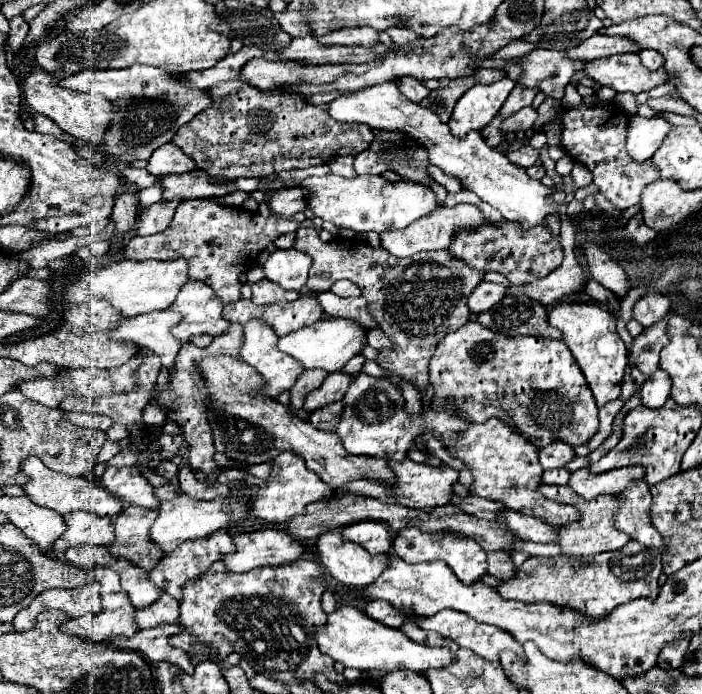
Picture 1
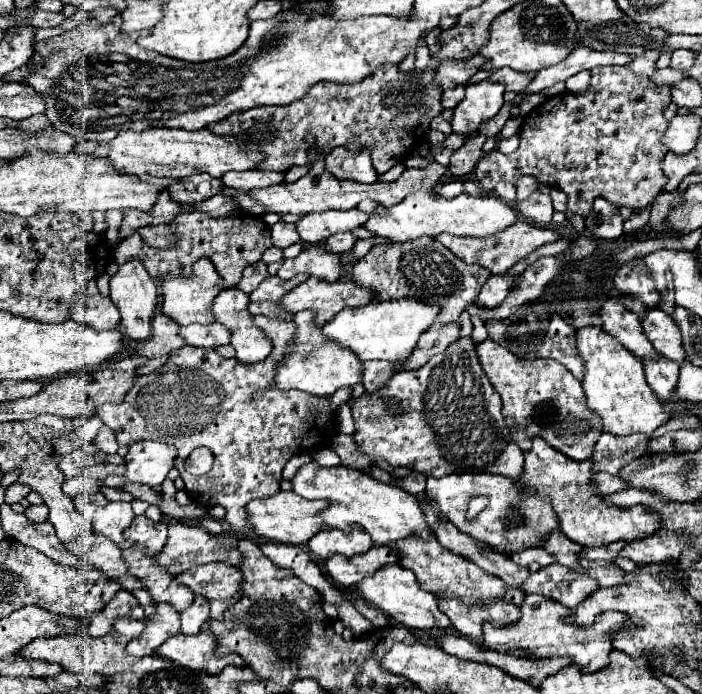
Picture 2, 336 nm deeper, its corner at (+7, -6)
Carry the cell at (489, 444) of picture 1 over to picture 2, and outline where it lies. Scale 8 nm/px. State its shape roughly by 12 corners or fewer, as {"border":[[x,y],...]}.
{"border":[[532,437],[522,497],[550,497],[580,545],[632,541],[660,527],[644,507],[602,505],[590,461]]}

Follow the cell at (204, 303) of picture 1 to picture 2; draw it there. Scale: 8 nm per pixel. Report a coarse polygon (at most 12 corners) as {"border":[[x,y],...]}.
{"border":[[226,289],[212,301],[216,323],[230,329],[236,359],[258,363],[270,339],[248,313],[248,295]]}

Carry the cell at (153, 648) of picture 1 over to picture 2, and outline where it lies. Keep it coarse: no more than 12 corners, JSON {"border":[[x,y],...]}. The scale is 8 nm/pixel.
{"border":[[208,625],[196,635],[174,635],[158,655],[192,671],[244,667],[238,655],[214,657]]}

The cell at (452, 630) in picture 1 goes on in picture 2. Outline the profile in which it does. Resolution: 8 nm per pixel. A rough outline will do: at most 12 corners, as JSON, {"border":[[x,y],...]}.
{"border":[[526,595],[516,623],[482,625],[486,649],[530,659],[570,657],[582,673],[608,665],[622,613],[590,629],[564,605]]}

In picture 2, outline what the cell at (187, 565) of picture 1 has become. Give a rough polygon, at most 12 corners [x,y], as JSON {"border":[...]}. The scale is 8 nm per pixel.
{"border":[[210,563],[176,575],[176,581],[210,601],[222,619],[240,597],[242,573]]}

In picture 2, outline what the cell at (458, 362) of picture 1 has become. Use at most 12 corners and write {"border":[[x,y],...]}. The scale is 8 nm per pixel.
{"border":[[476,343],[510,437],[590,459],[602,421],[562,363]]}

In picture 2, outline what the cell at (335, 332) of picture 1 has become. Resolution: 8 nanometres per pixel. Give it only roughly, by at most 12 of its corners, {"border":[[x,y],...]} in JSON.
{"border":[[414,299],[344,309],[322,327],[358,361],[402,361],[436,307]]}

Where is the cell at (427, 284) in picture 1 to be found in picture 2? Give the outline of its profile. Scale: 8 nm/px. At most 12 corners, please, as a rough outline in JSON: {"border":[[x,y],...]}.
{"border":[[432,237],[374,245],[350,279],[372,303],[452,323],[492,273]]}

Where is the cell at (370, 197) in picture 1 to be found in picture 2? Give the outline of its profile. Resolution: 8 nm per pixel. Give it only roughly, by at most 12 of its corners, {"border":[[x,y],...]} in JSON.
{"border":[[412,193],[362,225],[412,241],[490,237],[518,219],[498,197]]}

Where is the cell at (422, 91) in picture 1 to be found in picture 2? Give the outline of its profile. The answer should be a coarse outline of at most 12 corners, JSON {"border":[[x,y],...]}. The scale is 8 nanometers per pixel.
{"border":[[442,109],[430,129],[450,135],[450,109]]}

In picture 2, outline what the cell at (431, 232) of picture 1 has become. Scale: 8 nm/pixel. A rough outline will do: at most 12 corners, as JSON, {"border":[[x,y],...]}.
{"border":[[526,219],[486,239],[434,237],[492,275],[556,241],[558,231]]}

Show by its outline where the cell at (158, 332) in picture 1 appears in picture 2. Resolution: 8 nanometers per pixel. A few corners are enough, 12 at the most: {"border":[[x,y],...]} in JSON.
{"border":[[218,323],[180,327],[192,347],[220,347],[230,333]]}

